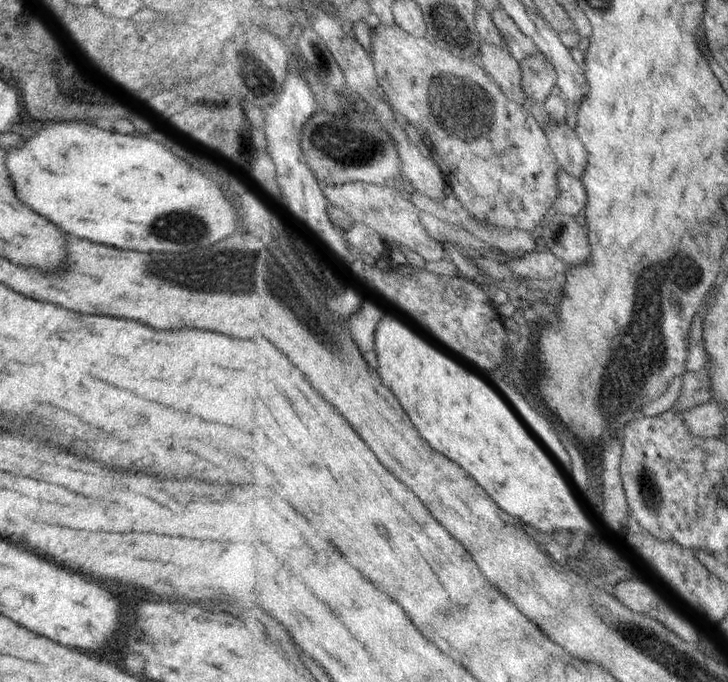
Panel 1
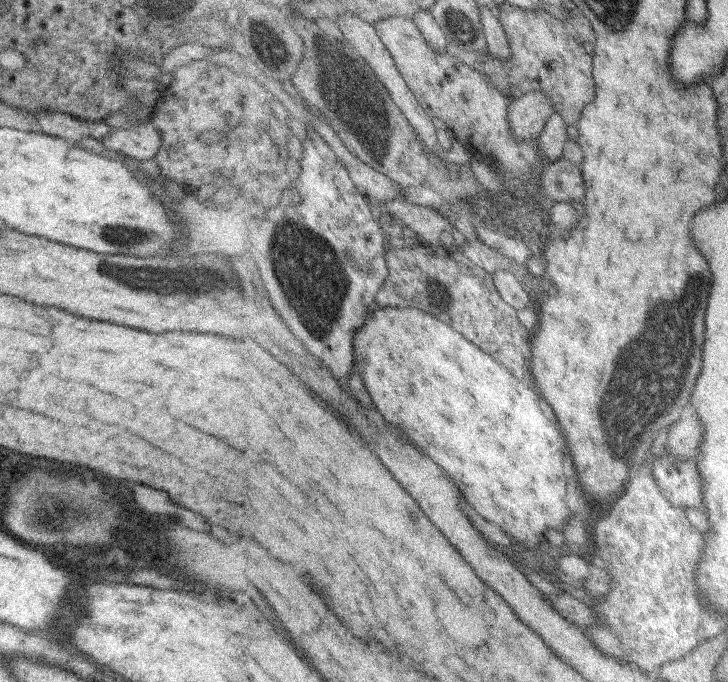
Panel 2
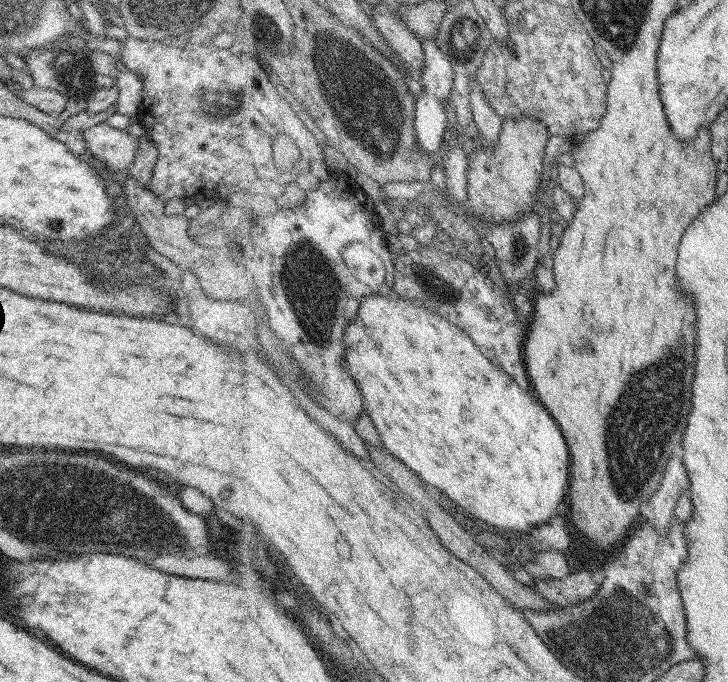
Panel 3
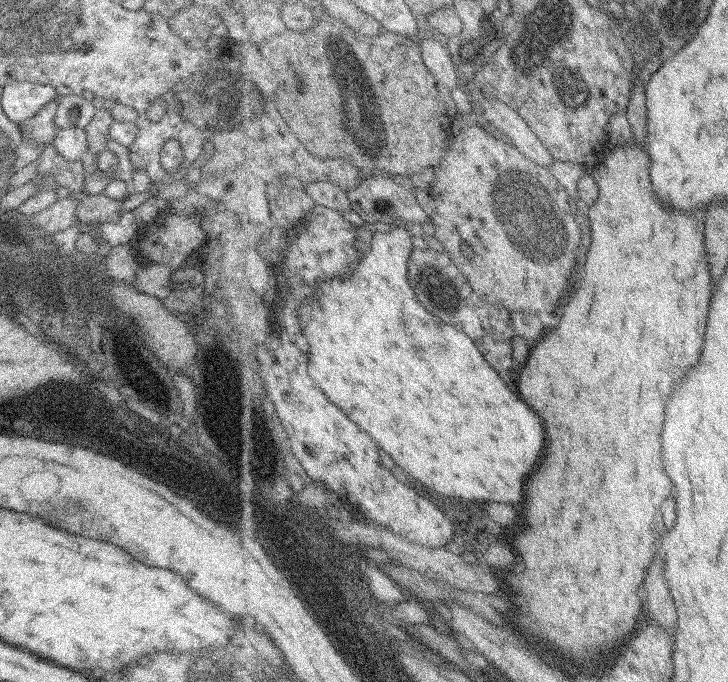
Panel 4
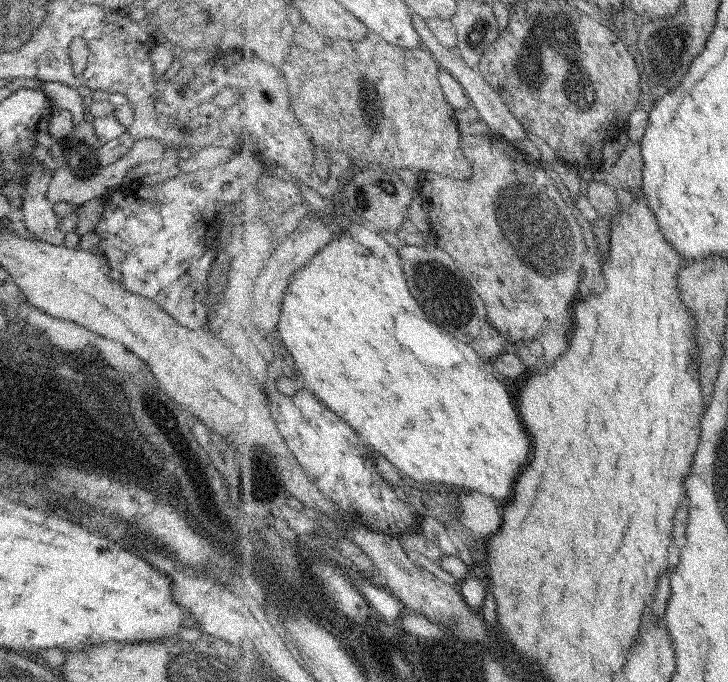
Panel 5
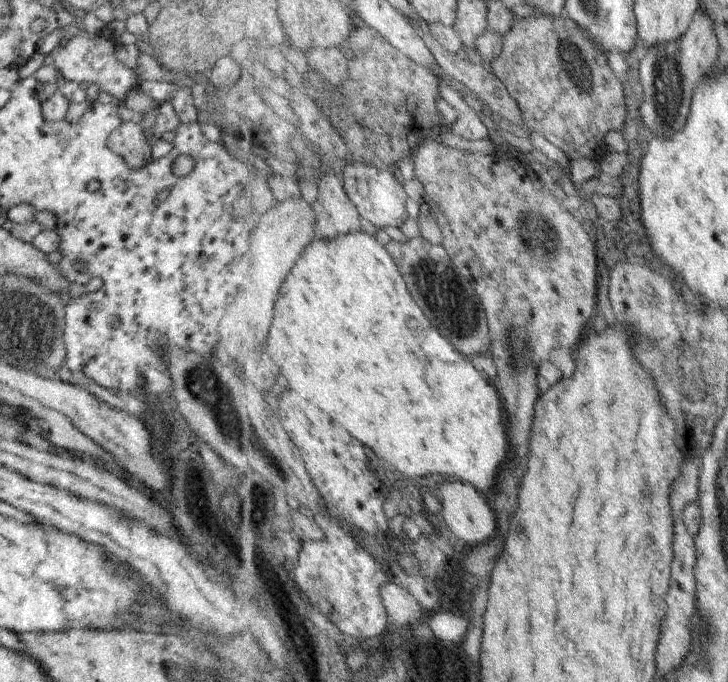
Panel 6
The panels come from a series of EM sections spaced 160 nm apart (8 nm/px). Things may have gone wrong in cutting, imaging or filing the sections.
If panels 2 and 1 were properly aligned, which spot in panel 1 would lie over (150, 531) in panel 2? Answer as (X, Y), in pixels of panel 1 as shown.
(155, 525)

